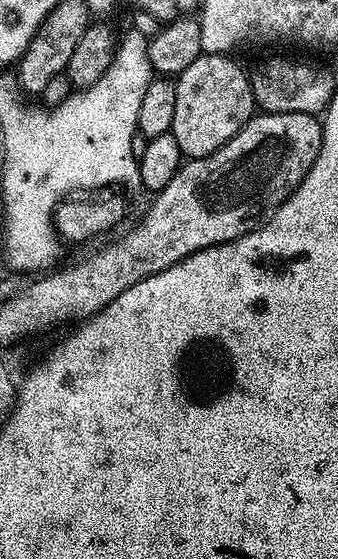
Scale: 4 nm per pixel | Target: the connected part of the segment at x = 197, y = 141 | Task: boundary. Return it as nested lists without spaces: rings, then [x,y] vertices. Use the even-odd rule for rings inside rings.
[[[202,53],[188,68],[182,71],[175,79],[176,91],[178,97],[174,103],[174,124],[172,125],[171,134],[174,136],[174,140],[178,140],[178,148],[181,155],[185,159],[189,158],[201,158],[202,156],[210,156],[214,152],[218,152],[218,148],[222,148],[222,144],[226,144],[238,131],[247,124],[252,117],[254,117],[254,111],[257,109],[256,97],[252,95],[252,80],[249,71],[244,71],[238,63],[235,62],[235,57],[227,54],[206,54]]]

